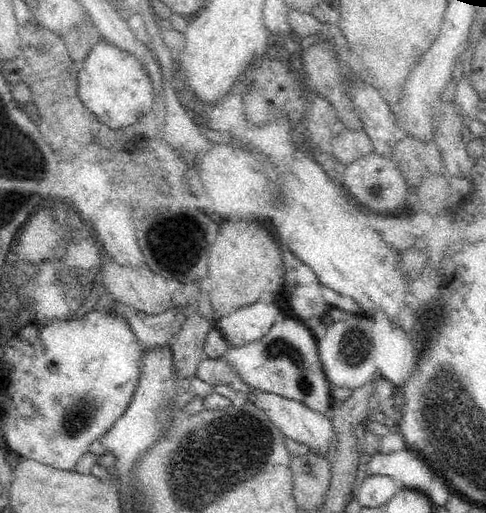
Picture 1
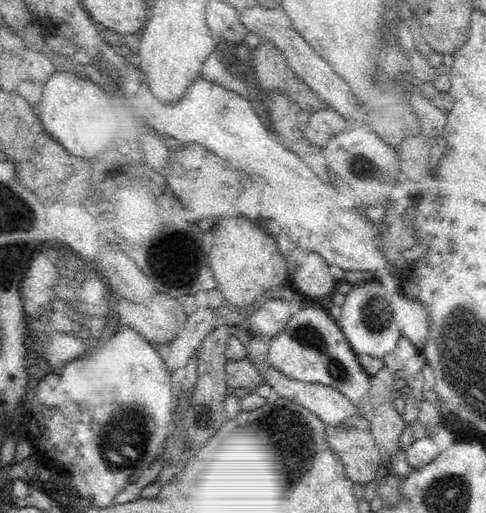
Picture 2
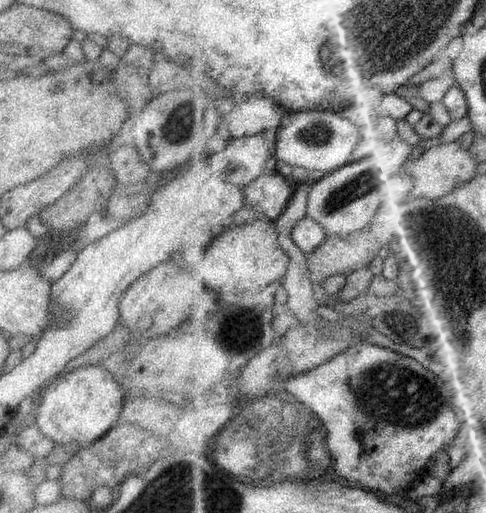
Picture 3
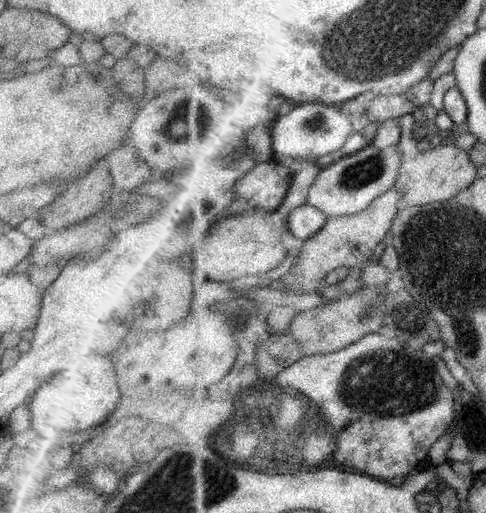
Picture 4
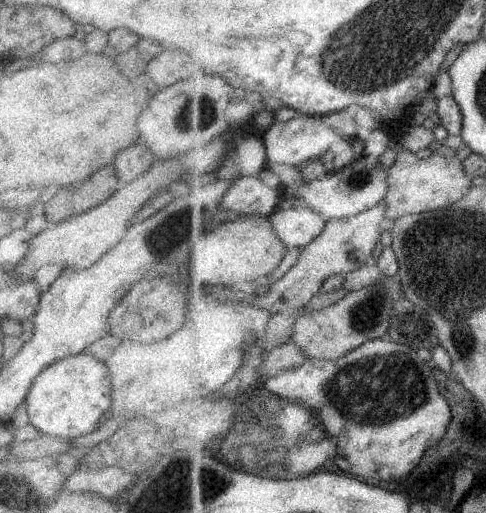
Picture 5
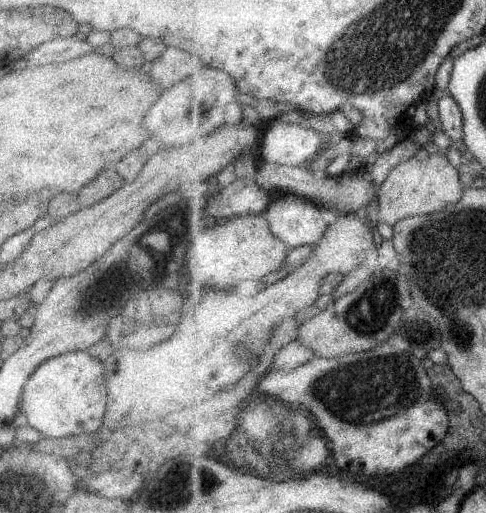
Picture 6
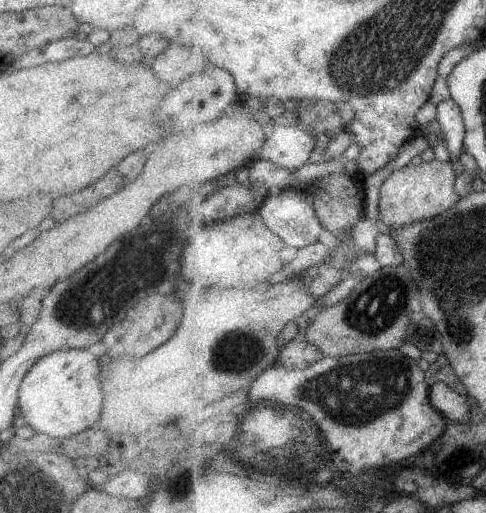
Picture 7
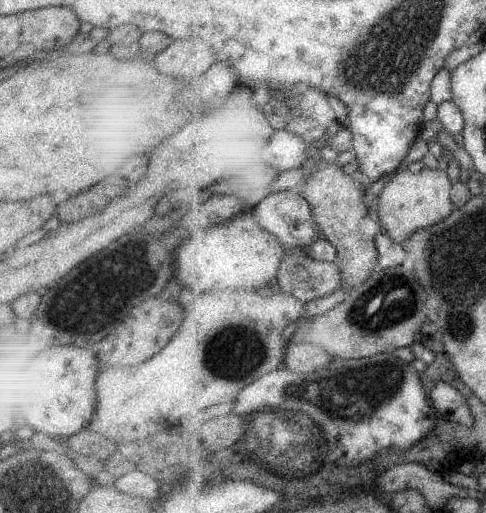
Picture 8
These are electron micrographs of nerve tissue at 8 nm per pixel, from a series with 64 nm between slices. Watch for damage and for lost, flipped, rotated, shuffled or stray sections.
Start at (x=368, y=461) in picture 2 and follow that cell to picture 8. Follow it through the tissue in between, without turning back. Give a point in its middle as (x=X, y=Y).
(x=410, y=203)

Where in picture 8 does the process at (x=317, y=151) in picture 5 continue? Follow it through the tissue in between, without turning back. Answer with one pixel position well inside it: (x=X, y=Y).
(x=286, y=152)

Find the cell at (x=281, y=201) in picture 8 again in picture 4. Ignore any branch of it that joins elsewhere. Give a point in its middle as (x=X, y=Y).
(x=305, y=221)

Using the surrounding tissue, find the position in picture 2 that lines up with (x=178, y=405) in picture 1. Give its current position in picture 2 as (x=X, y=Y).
(x=213, y=416)

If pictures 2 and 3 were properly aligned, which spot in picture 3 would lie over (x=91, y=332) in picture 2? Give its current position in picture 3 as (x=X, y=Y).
(x=301, y=422)

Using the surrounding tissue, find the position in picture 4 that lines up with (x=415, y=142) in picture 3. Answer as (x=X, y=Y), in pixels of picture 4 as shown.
(x=420, y=141)

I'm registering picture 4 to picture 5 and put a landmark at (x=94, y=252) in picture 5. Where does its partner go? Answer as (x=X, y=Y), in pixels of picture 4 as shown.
(x=91, y=258)

